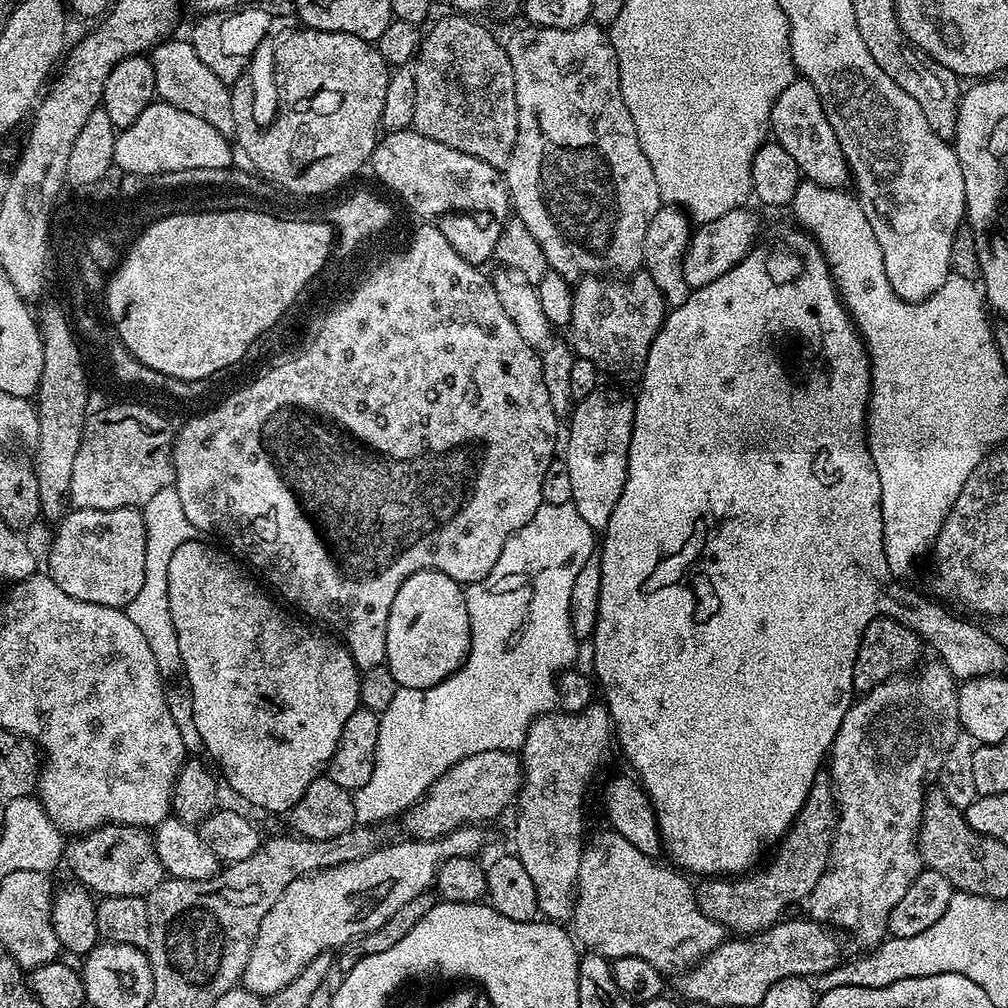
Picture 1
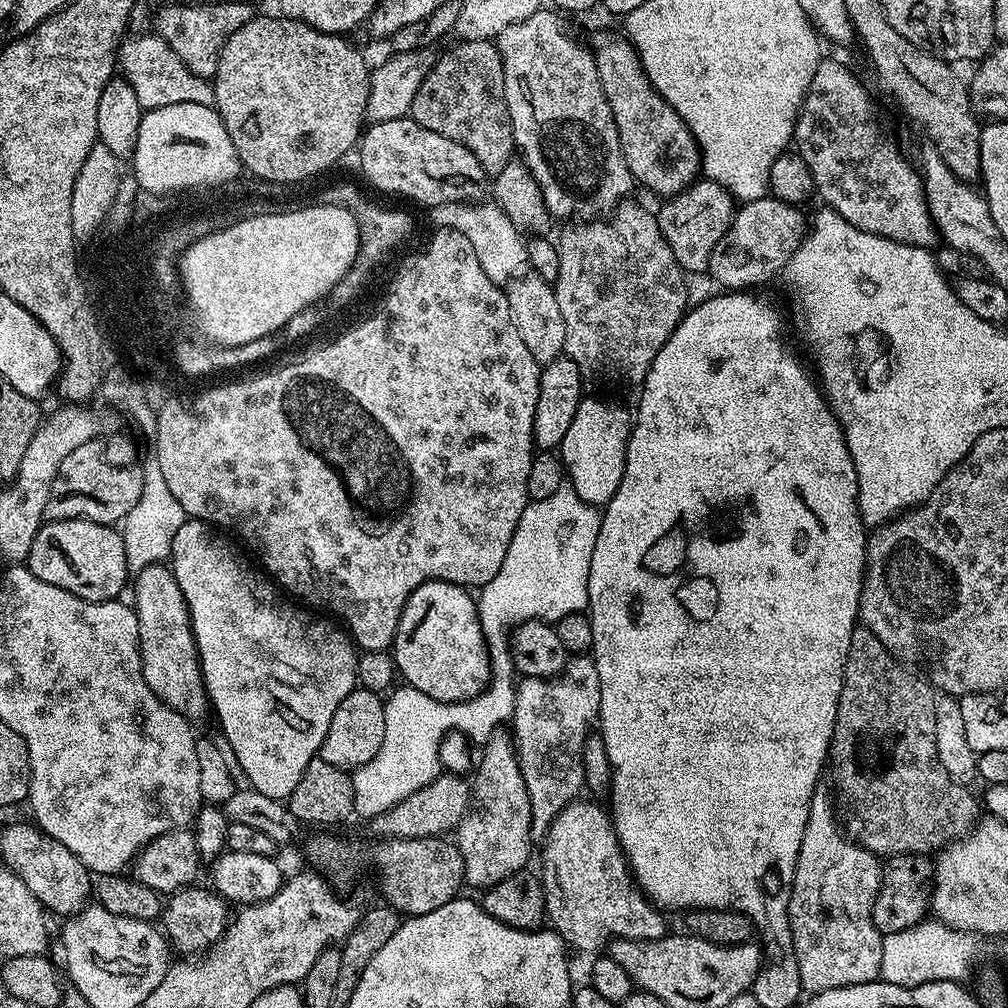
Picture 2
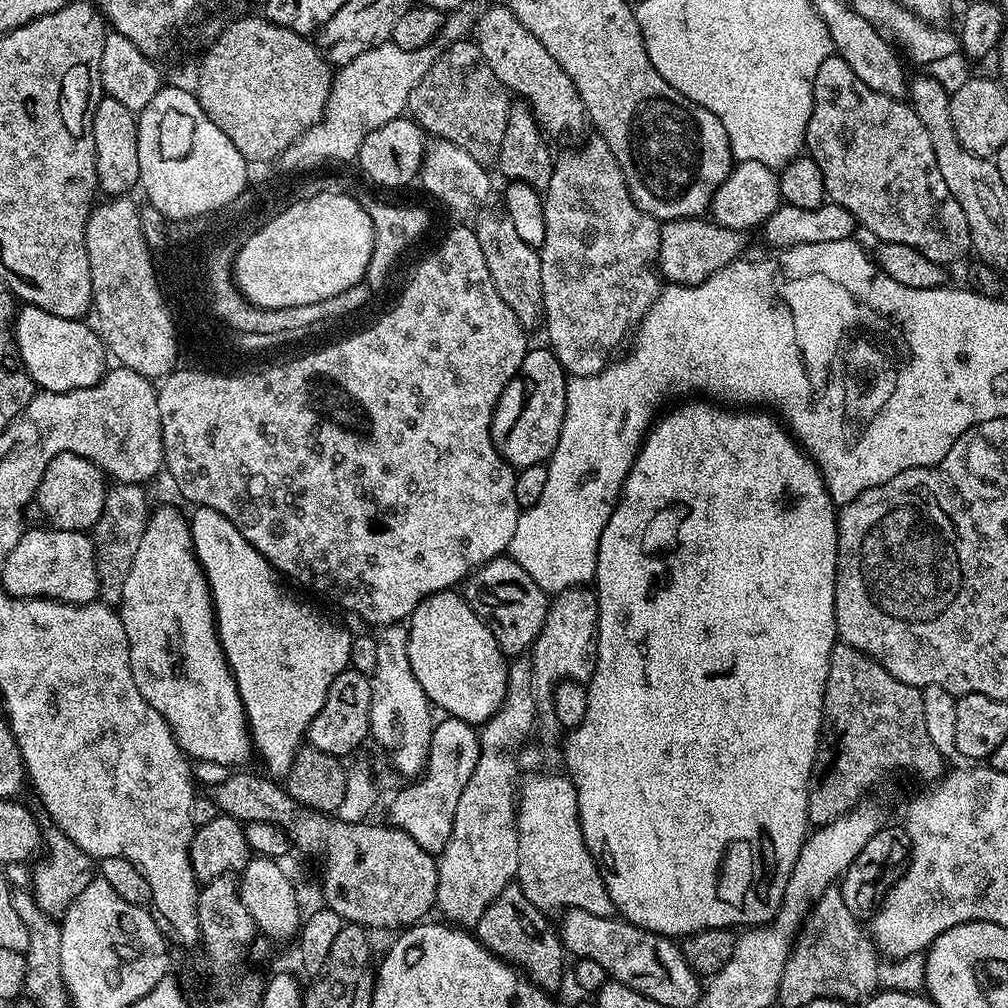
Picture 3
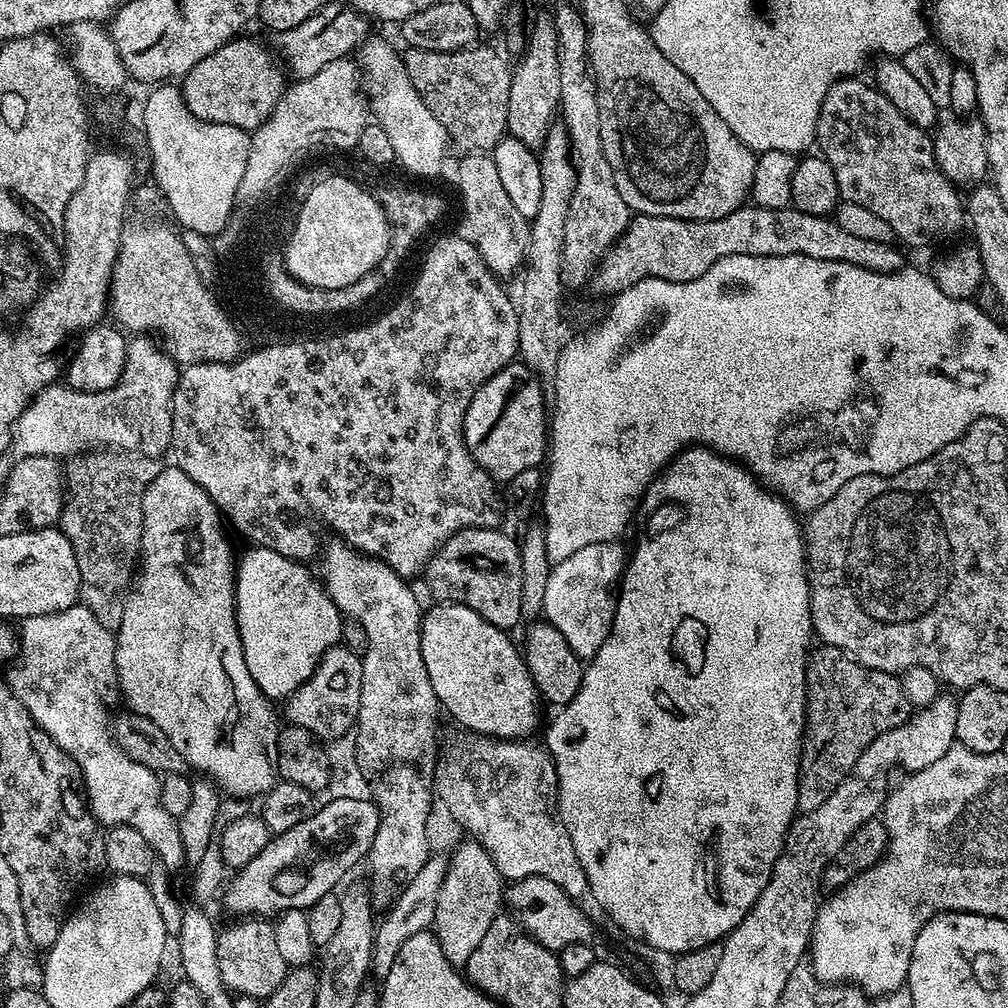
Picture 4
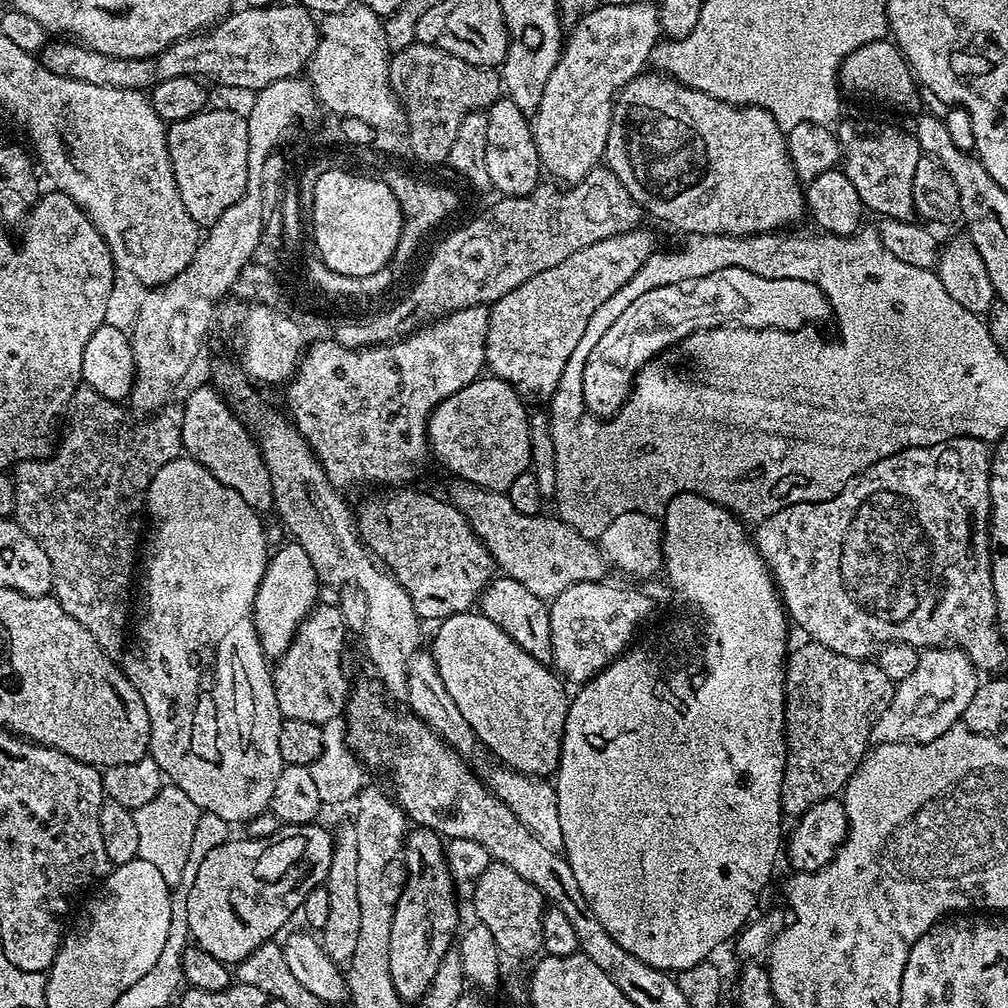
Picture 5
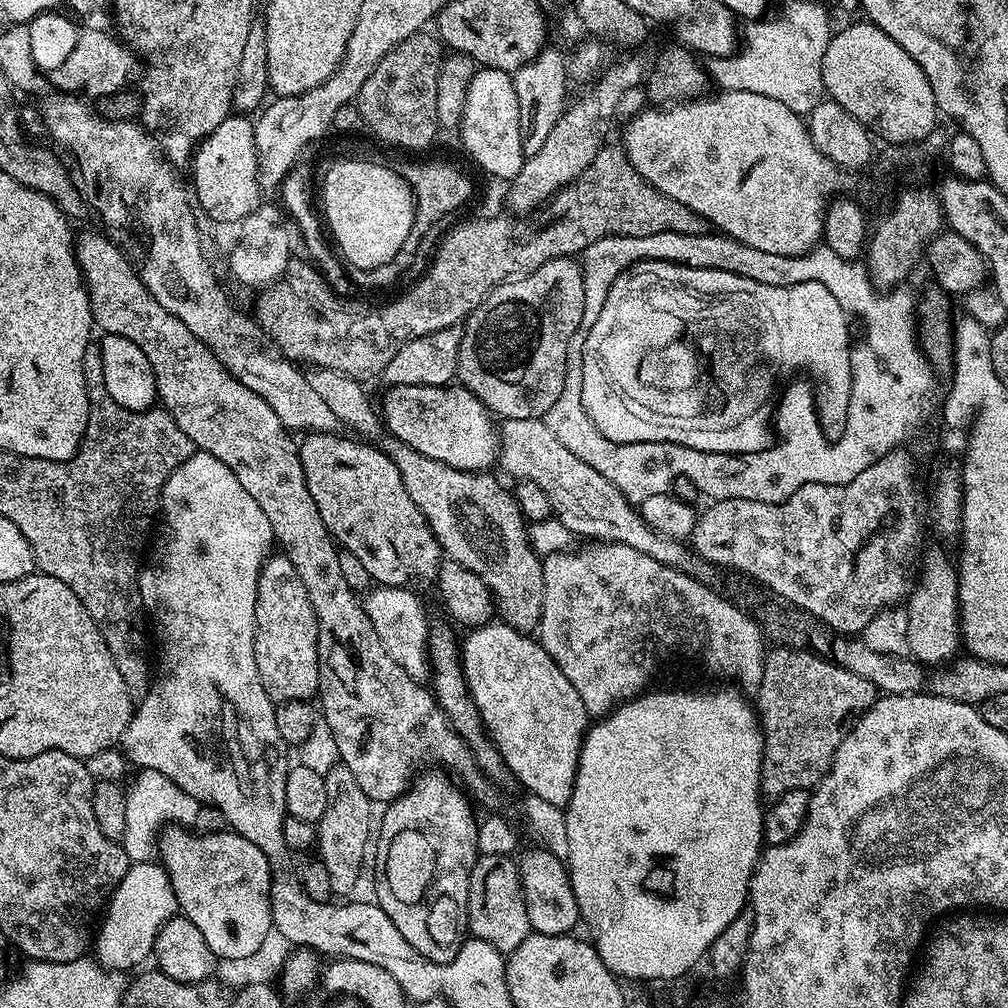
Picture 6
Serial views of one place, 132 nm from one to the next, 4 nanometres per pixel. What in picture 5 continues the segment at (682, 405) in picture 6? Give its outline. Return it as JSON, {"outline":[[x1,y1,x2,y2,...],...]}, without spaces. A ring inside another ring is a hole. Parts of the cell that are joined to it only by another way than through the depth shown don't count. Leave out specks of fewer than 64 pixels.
{"outline":[[719,268,702,278,683,280,677,284,658,286,642,294,642,298,634,298,626,310,622,310,619,318,614,318,614,326,602,334,598,346,590,350,590,358,586,358,586,366,582,370,582,394,584,405,597,418,611,418,623,406,620,396,628,396,624,388,631,392,633,380,644,363,659,356,674,344,679,344,690,334,711,328,777,328,789,332,795,328,816,326,833,315,828,296,818,286,798,278,762,278,750,270,741,268]]}

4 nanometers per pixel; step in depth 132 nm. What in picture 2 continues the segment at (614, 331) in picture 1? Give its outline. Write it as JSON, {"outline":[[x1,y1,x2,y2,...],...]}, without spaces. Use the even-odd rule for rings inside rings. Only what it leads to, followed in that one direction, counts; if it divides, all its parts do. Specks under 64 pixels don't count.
{"outline":[[633,202,621,203,615,212,611,213,603,222,584,222,581,228,573,232,564,232,558,239,558,278,554,282,556,297,558,298,558,310,562,313,562,323,566,326,566,340,564,342,564,355,569,356,578,366,581,377,592,380,605,380,608,384,636,384,643,385,646,374,662,346,670,338,670,334,678,326,685,312,690,307,688,301,688,288,684,285,686,273,674,258,670,246,660,229,659,219,652,216,644,208,639,208]]}

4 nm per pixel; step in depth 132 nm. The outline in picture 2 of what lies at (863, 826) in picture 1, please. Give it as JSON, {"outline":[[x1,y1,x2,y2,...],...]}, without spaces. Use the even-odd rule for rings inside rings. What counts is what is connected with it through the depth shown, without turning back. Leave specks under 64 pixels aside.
{"outline":[[824,786,817,787,816,793,812,795,806,826,802,830,802,846,798,846,798,862,794,870,788,907,792,941,798,958,796,976,802,978,802,986,808,994,834,990,842,986,858,986,881,979,884,937,874,926,872,907,880,889,882,860,875,852,866,850,846,835,842,824,836,821,830,792,829,796]]}

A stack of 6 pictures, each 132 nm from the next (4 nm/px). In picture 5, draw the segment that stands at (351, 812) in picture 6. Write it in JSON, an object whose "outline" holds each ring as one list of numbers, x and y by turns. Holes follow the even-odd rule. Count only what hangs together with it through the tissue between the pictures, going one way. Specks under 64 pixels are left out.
{"outline":[[348,822,338,830,333,837,332,858,330,870,327,871,325,887,328,890,330,913,328,922,320,934,321,944,333,961,339,964,349,963,358,942,359,921,358,899,358,838,355,823]]}

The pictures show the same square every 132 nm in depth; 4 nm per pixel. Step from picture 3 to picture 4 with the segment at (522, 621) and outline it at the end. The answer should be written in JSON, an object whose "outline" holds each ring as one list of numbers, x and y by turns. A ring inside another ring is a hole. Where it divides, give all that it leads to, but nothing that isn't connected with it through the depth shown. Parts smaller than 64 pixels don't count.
{"outline":[[467,528,451,536,426,569,428,588,440,602,465,604,486,622,512,630,522,620,520,545,500,528]]}

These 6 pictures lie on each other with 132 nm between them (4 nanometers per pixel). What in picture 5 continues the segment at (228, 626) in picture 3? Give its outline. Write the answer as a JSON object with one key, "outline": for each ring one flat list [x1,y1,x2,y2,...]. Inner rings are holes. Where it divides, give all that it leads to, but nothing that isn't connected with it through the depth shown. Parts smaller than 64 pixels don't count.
{"outline":[[287,542,280,549,271,553,268,565,264,571,262,582,258,586,258,594,252,603,252,617,254,618,254,626,256,633,260,639,260,645,264,651,265,657,278,658,290,646,290,642,294,638,294,634,298,630,298,626,305,620,316,607,318,597,316,595,322,591,320,578,314,570,314,562,310,562,310,554,306,554,302,550,302,546,295,542]]}

